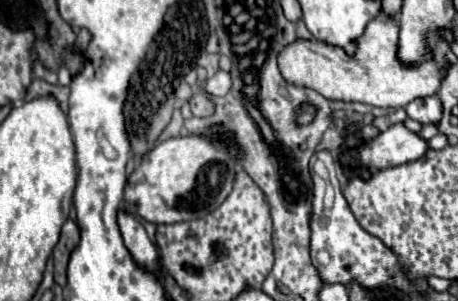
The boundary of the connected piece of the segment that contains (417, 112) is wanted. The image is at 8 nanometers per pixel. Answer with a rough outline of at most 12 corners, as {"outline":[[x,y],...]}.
{"outline":[[438,96],[418,98],[406,108],[408,118],[438,124]]}

